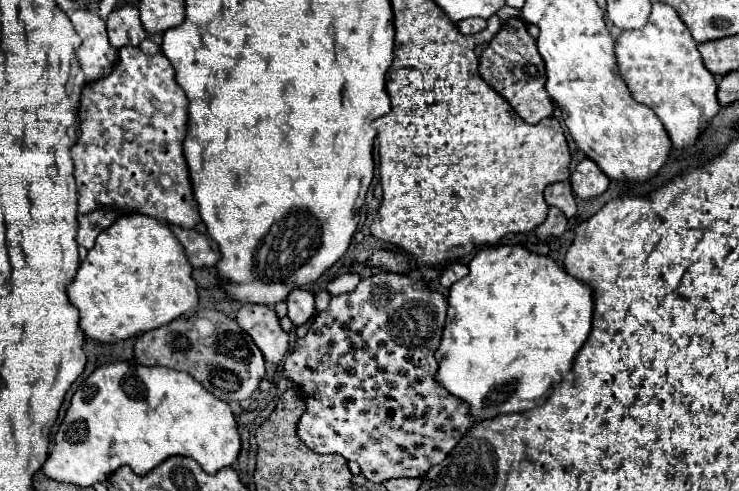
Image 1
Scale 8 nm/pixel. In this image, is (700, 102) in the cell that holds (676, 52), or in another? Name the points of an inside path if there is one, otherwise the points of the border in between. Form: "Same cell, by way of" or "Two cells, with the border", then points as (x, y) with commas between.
Same cell, by way of (678, 80)

